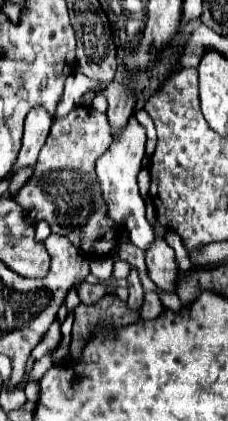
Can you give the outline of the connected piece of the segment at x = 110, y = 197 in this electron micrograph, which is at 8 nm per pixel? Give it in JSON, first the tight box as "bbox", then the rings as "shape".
{"bbox":[97,116,155,246],"shape":[[[131,116],[129,118],[129,124],[123,132],[119,132],[115,138],[113,138],[113,144],[111,148],[97,160],[97,182],[99,182],[99,188],[101,188],[101,196],[107,204],[107,216],[111,220],[115,220],[117,224],[129,228],[131,232],[135,232],[135,242],[141,244],[147,240],[147,246],[153,242],[155,234],[153,234],[153,228],[149,226],[149,222],[145,220],[145,202],[139,194],[139,188],[137,188],[137,172],[141,170],[141,162],[143,162],[143,156],[145,156],[145,130],[143,126]]]}

